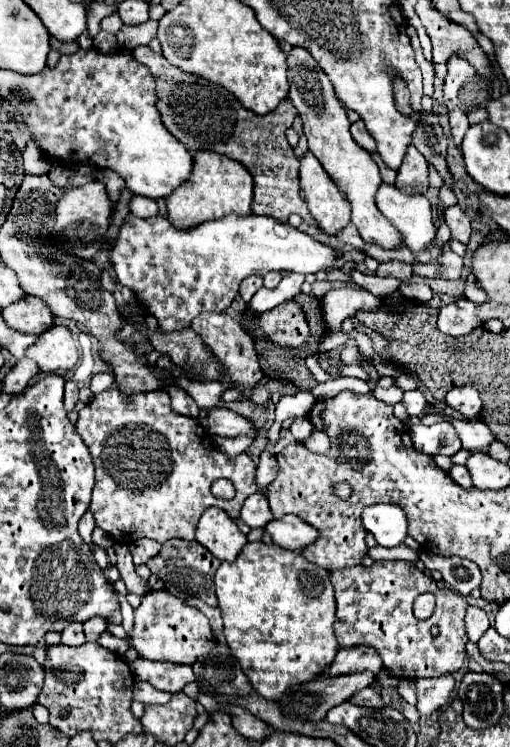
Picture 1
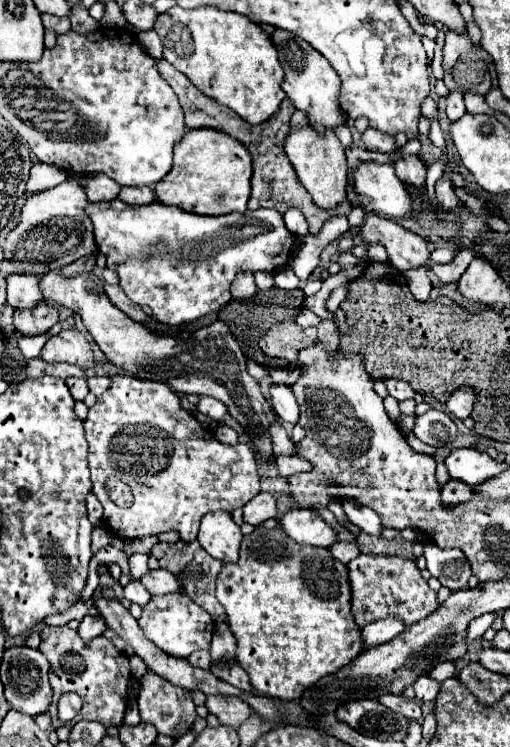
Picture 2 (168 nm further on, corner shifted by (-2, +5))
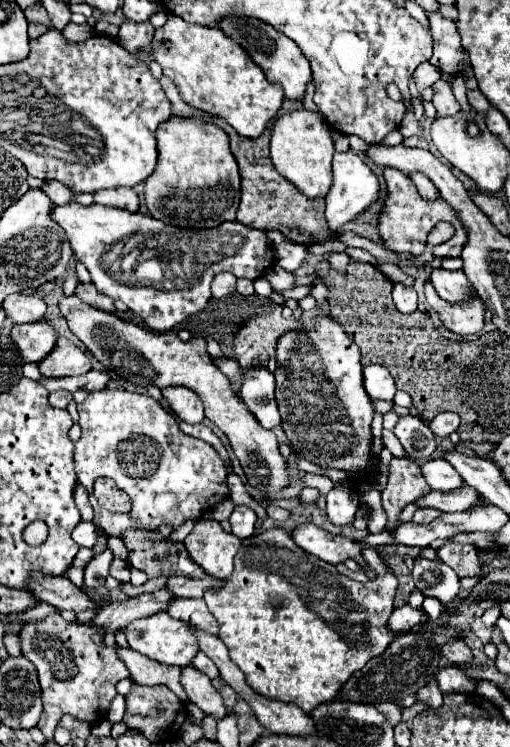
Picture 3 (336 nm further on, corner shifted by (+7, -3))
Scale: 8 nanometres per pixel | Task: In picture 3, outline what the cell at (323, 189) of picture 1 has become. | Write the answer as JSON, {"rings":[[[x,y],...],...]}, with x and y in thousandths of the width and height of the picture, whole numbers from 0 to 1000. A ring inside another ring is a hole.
{"rings":[[[598,145],[551,155],[535,169],[531,182],[531,214],[551,236],[559,236],[582,254],[602,265],[637,265],[645,260],[645,246],[653,244],[649,212],[657,206],[645,171],[629,163],[618,150]]]}

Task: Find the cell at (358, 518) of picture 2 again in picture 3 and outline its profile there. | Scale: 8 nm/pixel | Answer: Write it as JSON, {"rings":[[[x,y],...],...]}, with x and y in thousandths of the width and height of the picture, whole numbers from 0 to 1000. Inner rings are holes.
{"rings":[[[657,651],[641,664],[641,691],[657,704],[688,704],[704,677],[700,661],[684,651]]]}

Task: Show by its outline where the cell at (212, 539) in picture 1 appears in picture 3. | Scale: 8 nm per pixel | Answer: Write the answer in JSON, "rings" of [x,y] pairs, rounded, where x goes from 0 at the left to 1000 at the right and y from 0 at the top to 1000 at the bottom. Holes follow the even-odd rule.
{"rings":[[[394,693],[359,726],[371,744],[418,774],[445,774],[457,766],[457,747],[473,723],[445,715],[425,696]]]}

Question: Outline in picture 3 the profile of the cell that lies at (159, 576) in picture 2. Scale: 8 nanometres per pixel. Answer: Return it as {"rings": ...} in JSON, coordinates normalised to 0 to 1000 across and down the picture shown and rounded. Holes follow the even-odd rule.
{"rings":[[[339,771],[327,776],[327,790],[339,793],[347,801],[398,801],[398,793],[410,787],[429,784],[429,779],[418,771],[402,771],[398,776],[375,776],[375,774],[355,774]]]}

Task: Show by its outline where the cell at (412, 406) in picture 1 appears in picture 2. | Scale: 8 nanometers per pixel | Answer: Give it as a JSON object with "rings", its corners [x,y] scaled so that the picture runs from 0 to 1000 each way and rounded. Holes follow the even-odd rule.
{"rings":[[[753,506],[749,509],[761,519],[761,527],[773,530],[776,535],[796,535],[796,533],[812,533],[812,522],[796,509],[784,506]]]}

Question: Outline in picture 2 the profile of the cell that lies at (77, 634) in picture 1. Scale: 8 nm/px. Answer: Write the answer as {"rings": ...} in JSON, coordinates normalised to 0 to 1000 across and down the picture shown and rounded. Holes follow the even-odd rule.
{"rings":[[[165,825],[157,841],[153,841],[153,849],[165,854],[165,857],[176,857],[176,854],[188,854],[196,851],[204,843],[208,843],[208,833],[196,827],[196,825]]]}

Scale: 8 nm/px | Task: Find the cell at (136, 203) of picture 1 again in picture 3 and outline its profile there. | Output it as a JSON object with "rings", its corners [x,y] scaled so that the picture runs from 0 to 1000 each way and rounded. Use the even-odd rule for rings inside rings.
{"rings":[[[222,252],[222,254],[194,254],[182,260],[190,273],[222,276],[222,278],[245,278],[253,284],[273,281],[273,265],[261,252]]]}

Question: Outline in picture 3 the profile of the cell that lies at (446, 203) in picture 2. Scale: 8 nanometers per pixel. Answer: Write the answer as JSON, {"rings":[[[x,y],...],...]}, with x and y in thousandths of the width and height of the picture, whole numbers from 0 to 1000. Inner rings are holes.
{"rings":[[[802,233],[802,238],[810,241],[810,246],[818,249],[818,254],[822,254],[822,260],[829,262],[829,265],[837,265],[837,268],[861,268],[861,257],[857,257],[857,252],[849,249],[849,244],[837,238],[837,236],[829,236],[829,233]]]}

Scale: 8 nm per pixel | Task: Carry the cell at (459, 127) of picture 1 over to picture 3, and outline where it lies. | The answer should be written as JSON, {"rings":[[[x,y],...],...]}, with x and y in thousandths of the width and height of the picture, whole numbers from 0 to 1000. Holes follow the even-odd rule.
{"rings":[[[857,107],[849,112],[849,123],[849,142],[857,145],[857,155],[892,155],[900,150],[900,139],[873,107]]]}

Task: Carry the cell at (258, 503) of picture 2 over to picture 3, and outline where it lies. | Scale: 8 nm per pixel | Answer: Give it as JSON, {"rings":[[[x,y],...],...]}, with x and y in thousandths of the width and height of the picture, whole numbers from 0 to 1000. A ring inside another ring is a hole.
{"rings":[[[461,677],[457,688],[449,691],[449,699],[453,699],[453,712],[465,720],[488,720],[500,712],[504,691],[488,677]]]}

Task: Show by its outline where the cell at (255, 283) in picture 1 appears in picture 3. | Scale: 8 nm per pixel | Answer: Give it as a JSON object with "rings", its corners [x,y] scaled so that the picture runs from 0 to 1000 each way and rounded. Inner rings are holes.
{"rings":[[[437,364],[437,367],[425,367],[418,380],[414,380],[414,388],[418,388],[418,399],[445,399],[461,391],[461,378],[465,372],[449,364]]]}

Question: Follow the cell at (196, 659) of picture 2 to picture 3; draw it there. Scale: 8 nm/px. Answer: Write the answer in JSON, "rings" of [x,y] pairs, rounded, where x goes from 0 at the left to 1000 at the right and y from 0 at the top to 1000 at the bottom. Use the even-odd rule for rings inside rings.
{"rings":[[[390,873],[390,876],[378,881],[375,892],[378,892],[378,894],[386,894],[390,900],[406,902],[410,908],[422,908],[422,905],[429,905],[429,897],[425,897],[425,892],[422,892],[422,889],[410,884],[410,878],[402,878],[398,873]]]}

